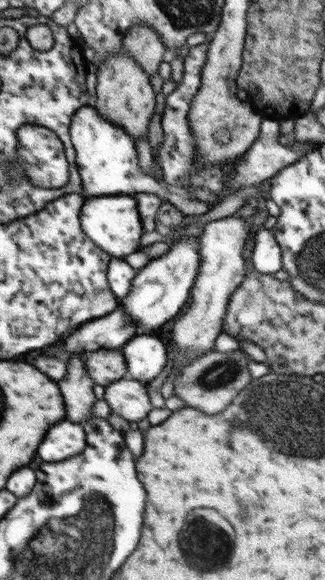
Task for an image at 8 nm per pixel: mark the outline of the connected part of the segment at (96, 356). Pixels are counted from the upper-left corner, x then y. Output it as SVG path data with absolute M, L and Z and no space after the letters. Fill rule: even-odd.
M120 349L90 352L86 356L86 372L100 386L108 386L129 377L128 366Z

